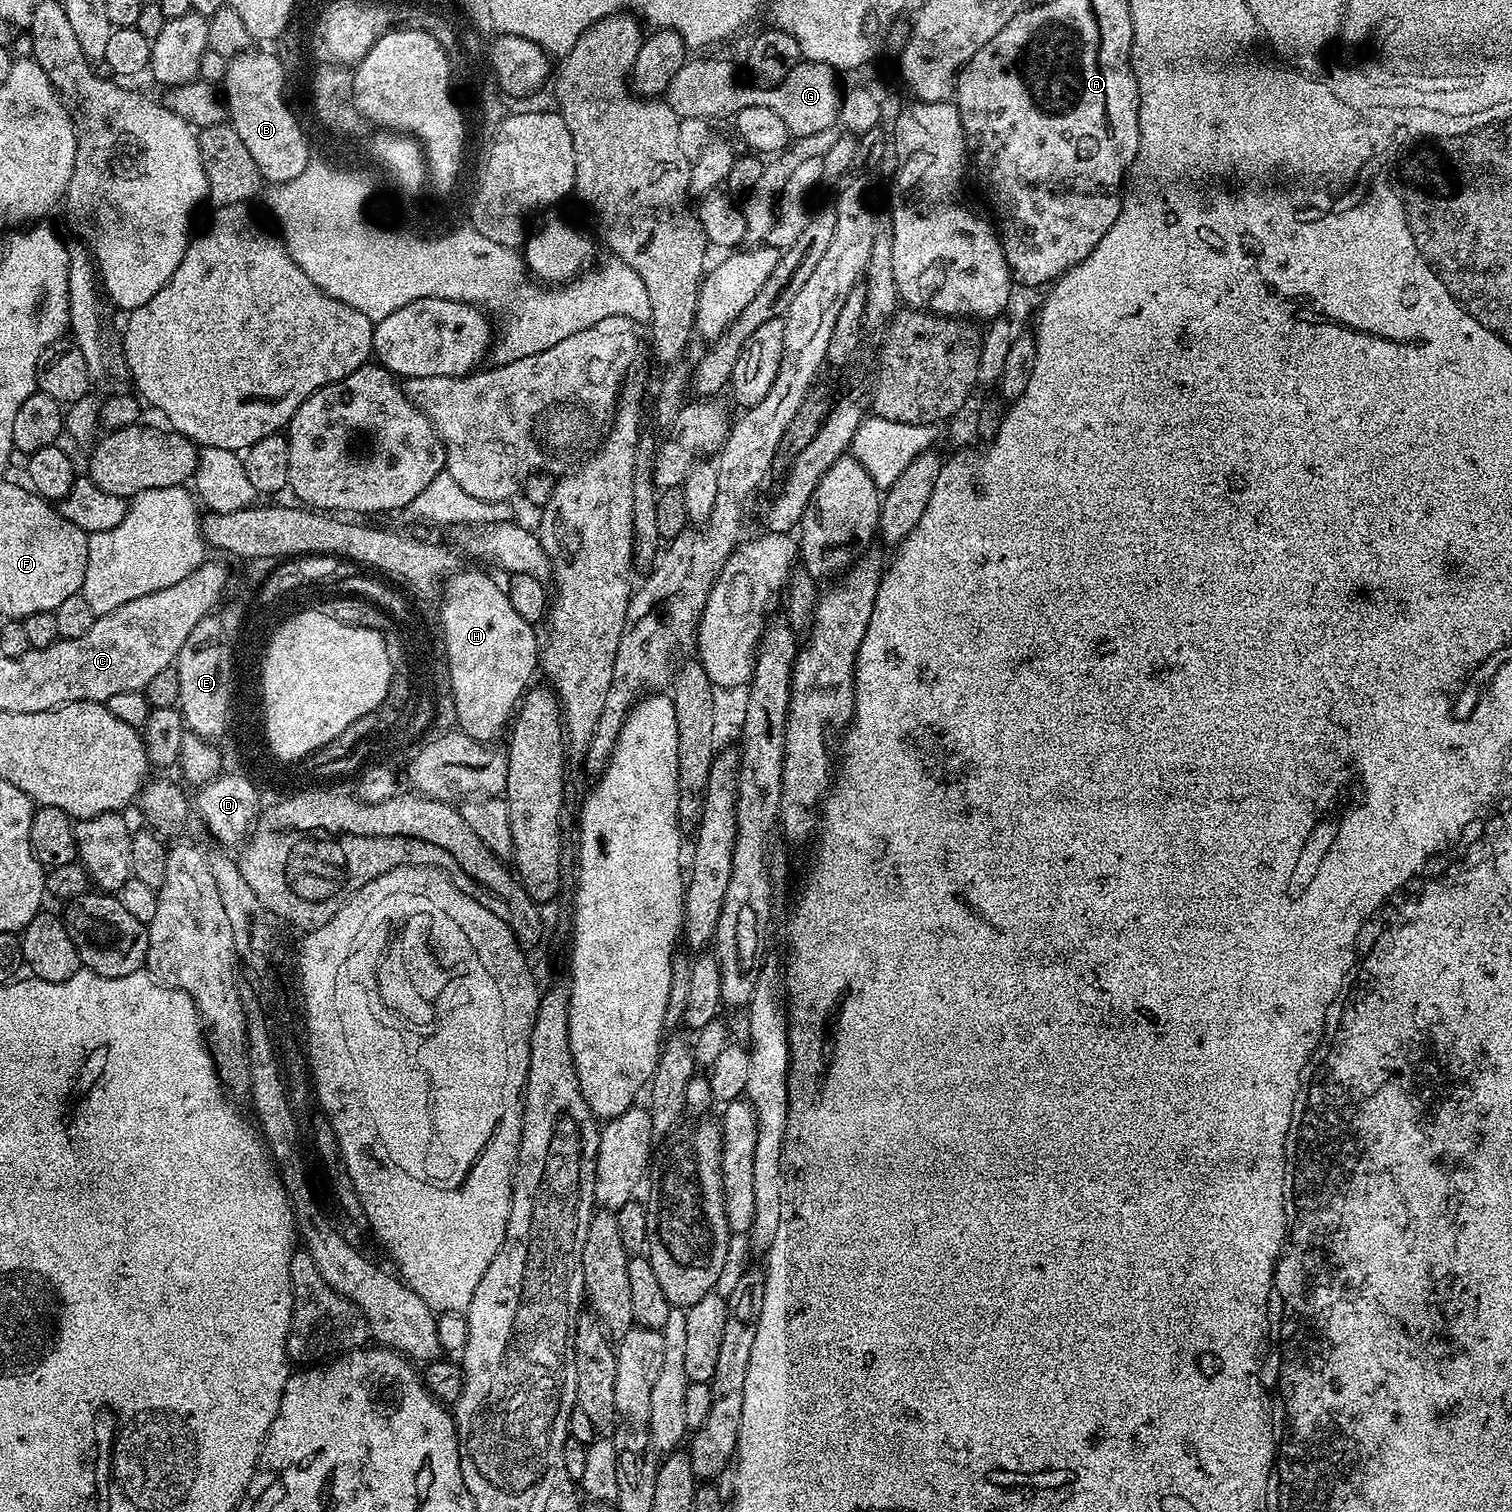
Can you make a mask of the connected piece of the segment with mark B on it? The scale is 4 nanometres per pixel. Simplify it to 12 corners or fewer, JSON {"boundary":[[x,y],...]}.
{"boundary":[[278,55],[229,59],[227,123],[261,181],[293,180],[308,140]]}

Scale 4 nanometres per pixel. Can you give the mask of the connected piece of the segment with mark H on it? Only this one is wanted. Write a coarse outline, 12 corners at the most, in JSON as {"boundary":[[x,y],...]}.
{"boundary":[[484,572],[441,616],[459,731],[492,742],[537,675],[533,625]]}

